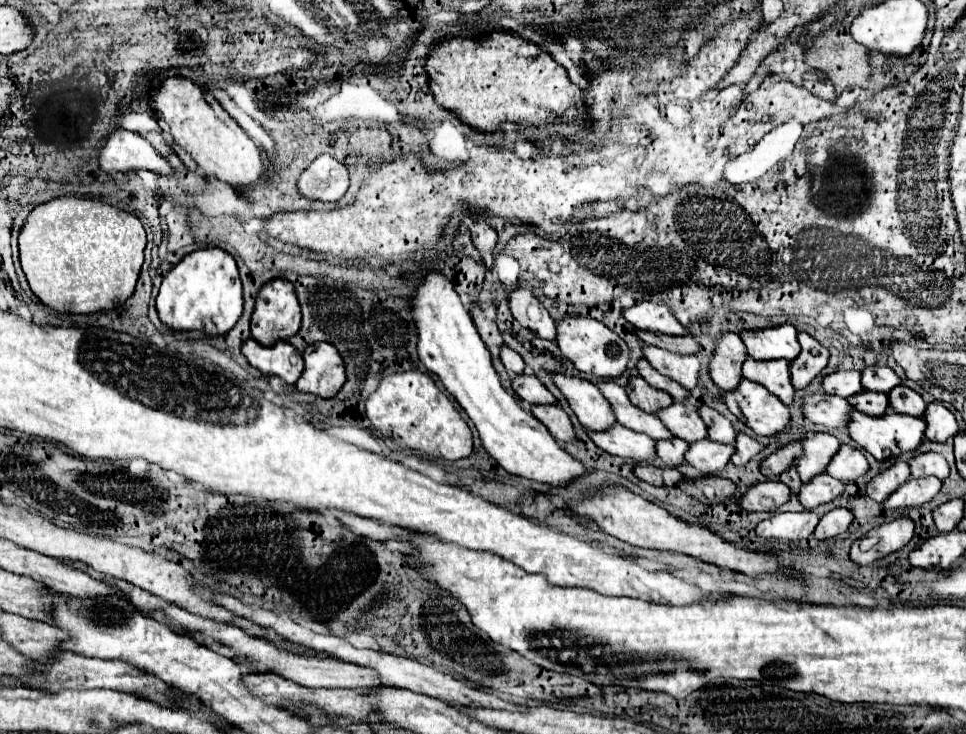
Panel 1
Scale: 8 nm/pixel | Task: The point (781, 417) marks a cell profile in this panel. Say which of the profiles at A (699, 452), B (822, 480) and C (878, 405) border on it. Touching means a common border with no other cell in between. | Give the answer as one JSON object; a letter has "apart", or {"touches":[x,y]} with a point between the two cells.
{"A":"apart","B":"apart","C":"apart"}

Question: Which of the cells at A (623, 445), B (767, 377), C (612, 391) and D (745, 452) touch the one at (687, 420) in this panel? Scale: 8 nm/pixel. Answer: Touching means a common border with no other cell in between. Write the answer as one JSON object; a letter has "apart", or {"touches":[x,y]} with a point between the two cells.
{"A":"apart","B":"apart","C":{"touches":[664,424]},"D":"apart"}

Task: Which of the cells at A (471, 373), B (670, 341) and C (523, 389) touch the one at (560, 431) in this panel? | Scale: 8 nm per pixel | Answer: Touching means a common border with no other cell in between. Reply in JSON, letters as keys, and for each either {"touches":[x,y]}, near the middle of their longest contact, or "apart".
{"A":{"touches":[543,424]},"B":"apart","C":{"touches":[544,403]}}

